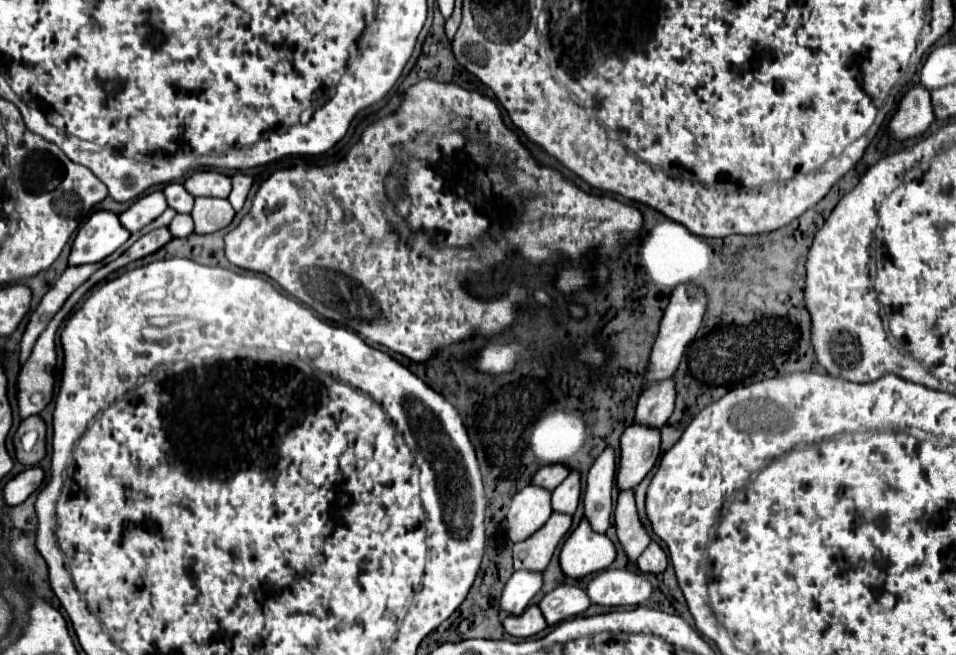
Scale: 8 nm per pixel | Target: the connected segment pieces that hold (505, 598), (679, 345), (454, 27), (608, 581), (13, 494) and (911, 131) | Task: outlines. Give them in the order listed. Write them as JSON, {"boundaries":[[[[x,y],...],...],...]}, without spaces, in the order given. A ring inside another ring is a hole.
{"boundaries":[[[[526,569],[516,571],[504,587],[500,607],[512,615],[520,615],[530,603],[530,599],[540,591],[542,583],[544,583],[542,573]]],[[[682,283],[682,285],[678,285],[674,289],[674,293],[670,297],[670,305],[666,307],[664,317],[660,321],[660,333],[658,333],[656,343],[652,347],[652,355],[650,355],[650,365],[648,365],[648,371],[646,371],[644,387],[650,381],[670,377],[678,369],[678,363],[680,363],[680,359],[684,355],[684,349],[692,343],[692,339],[696,337],[696,333],[698,333],[698,329],[702,325],[702,317],[706,313],[706,305],[708,305],[708,295],[706,295],[704,287],[694,285],[694,283]]],[[[456,3],[452,17],[446,21],[446,35],[448,35],[450,41],[454,39],[454,35],[456,35],[456,31],[458,31],[458,25],[460,25],[460,3]]],[[[604,569],[586,587],[592,603],[606,607],[642,605],[652,595],[652,583],[644,573],[630,569]]],[[[28,467],[26,471],[18,473],[14,479],[10,479],[4,485],[4,501],[8,505],[20,505],[32,495],[44,481],[44,469],[42,467]]],[[[914,85],[902,97],[890,121],[890,133],[894,141],[902,141],[924,133],[932,121],[934,121],[934,109],[930,101],[930,91],[924,89],[922,85]]]]}

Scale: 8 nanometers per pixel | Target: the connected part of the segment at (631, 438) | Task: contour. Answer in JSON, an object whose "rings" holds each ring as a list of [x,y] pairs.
{"rings":[[[632,423],[620,437],[620,451],[616,483],[618,489],[632,489],[646,477],[660,455],[660,431]]]}

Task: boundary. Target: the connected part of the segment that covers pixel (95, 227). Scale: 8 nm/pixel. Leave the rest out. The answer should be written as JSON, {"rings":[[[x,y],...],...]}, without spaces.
{"rings":[[[104,209],[94,211],[88,223],[78,229],[70,251],[70,265],[98,263],[124,245],[128,237],[130,233],[122,227],[118,215]]]}

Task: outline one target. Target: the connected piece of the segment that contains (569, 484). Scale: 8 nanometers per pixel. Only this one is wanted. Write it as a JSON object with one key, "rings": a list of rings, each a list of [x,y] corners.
{"rings":[[[570,471],[570,475],[552,491],[552,509],[560,513],[574,513],[582,495],[580,471]]]}

